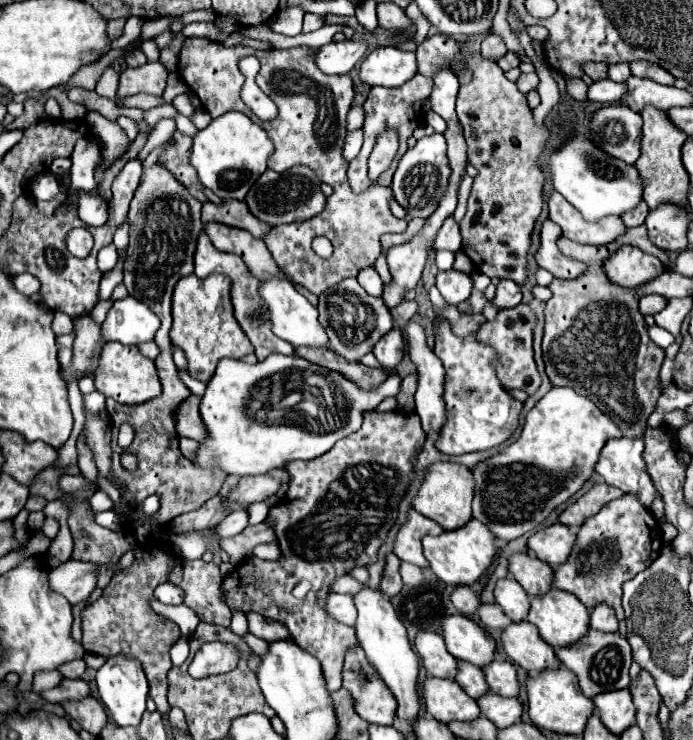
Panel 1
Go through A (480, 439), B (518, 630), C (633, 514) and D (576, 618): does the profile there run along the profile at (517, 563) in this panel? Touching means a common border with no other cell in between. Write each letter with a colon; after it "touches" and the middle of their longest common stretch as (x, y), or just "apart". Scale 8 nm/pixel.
A: apart
B: apart
C: touches (552, 577)
D: touches (542, 594)

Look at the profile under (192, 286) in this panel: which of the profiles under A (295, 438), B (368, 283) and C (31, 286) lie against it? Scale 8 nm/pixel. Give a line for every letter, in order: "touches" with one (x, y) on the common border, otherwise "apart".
A: touches (219, 361)
B: apart
C: apart

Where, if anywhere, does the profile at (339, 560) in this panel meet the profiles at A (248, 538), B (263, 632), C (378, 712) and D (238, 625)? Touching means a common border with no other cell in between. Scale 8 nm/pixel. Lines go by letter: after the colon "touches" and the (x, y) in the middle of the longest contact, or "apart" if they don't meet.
A: touches (242, 560)
B: touches (273, 619)
C: touches (342, 664)
D: touches (238, 610)

